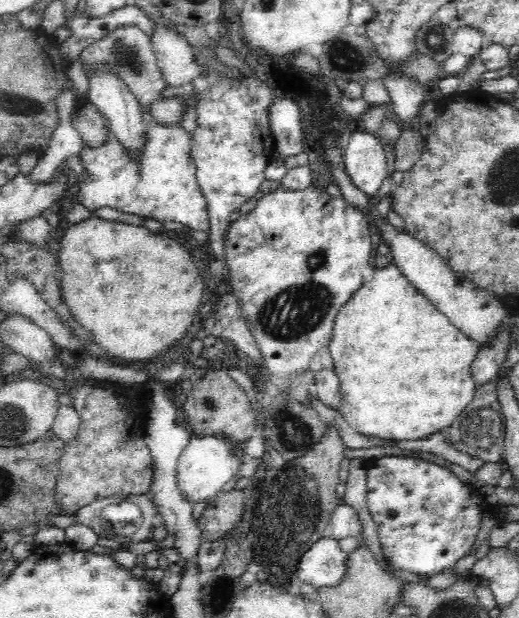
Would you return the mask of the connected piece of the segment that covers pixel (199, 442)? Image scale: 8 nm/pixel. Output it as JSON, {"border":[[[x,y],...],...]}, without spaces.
{"border":[[[207,436],[197,439],[191,437],[177,461],[176,487],[178,494],[198,513],[216,494],[230,485],[237,476],[240,466],[241,461],[238,460],[238,455],[233,452],[229,444],[220,438]]]}

